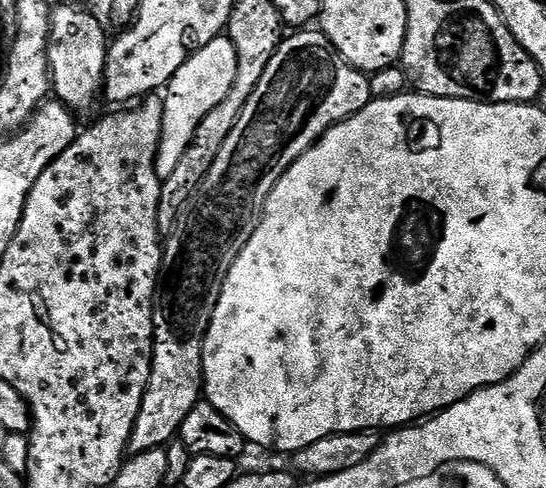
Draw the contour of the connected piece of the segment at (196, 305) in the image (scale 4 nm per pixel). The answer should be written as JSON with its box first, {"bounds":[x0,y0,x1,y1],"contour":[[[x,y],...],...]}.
{"bounds":[128,31,374,454],"contour":[[[296,31],[293,37],[285,36],[281,40],[278,51],[274,51],[274,59],[270,59],[266,71],[262,71],[262,79],[258,79],[258,87],[254,87],[254,95],[246,99],[246,107],[242,107],[242,115],[238,115],[234,131],[230,131],[226,143],[222,143],[222,151],[218,151],[218,159],[214,159],[214,167],[210,167],[206,179],[202,179],[202,183],[193,189],[163,242],[160,280],[156,283],[156,296],[152,302],[152,370],[140,414],[128,440],[129,454],[167,446],[179,434],[182,419],[186,419],[186,415],[190,415],[190,411],[202,400],[204,337],[212,322],[218,295],[234,259],[238,259],[250,235],[256,230],[264,204],[278,179],[282,179],[285,171],[310,146],[315,145],[327,129],[353,117],[374,100],[368,82],[369,74],[344,61],[323,31],[308,32],[312,31]]]}

